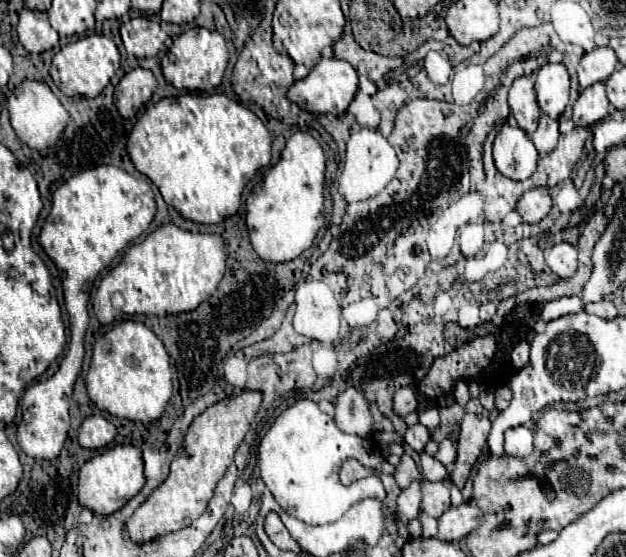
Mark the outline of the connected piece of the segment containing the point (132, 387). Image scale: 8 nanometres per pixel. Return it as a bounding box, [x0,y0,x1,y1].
[85,321,171,423]

